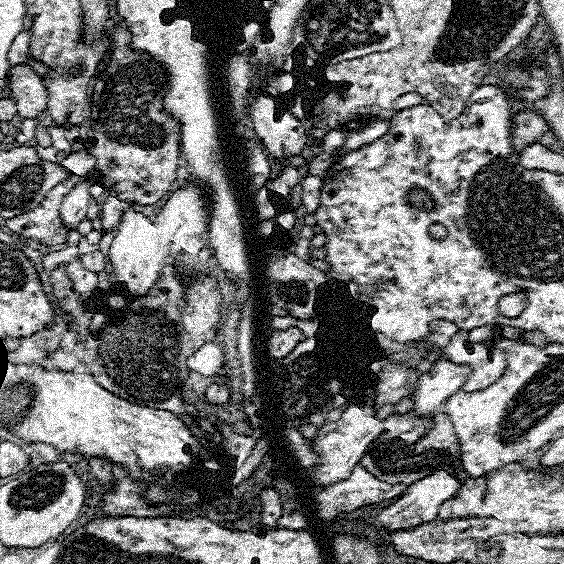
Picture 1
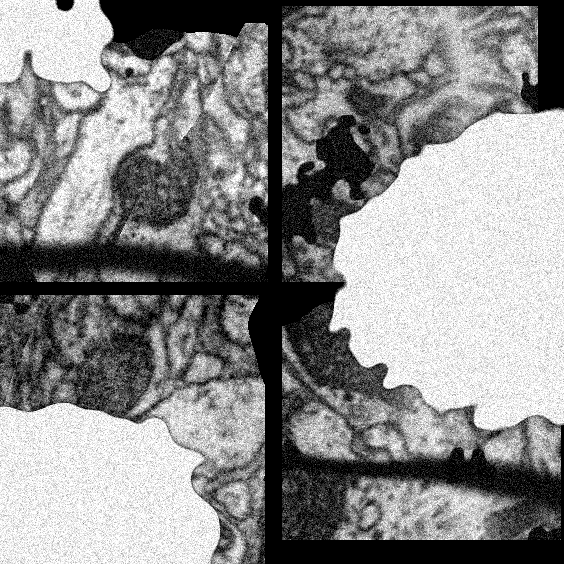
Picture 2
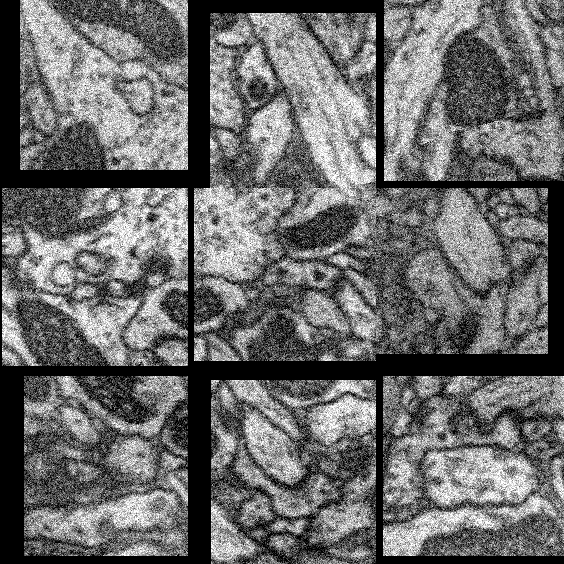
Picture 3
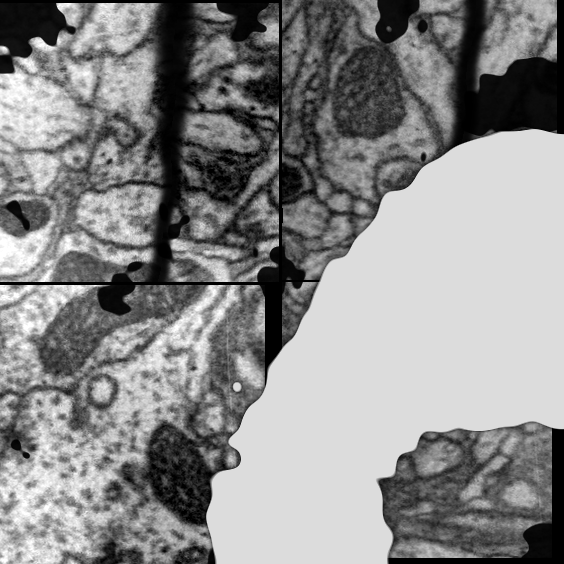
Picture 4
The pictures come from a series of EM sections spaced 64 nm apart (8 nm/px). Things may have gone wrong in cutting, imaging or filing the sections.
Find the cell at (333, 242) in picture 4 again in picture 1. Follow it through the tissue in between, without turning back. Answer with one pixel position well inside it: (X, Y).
(72, 212)

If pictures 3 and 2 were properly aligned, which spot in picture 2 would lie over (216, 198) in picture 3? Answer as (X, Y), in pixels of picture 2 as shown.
(426, 520)

